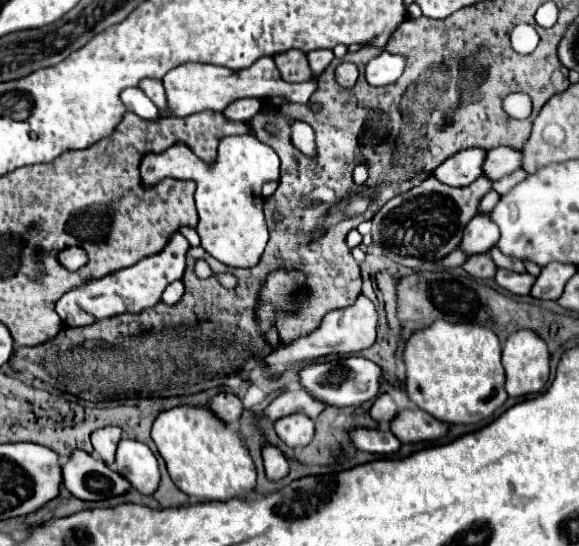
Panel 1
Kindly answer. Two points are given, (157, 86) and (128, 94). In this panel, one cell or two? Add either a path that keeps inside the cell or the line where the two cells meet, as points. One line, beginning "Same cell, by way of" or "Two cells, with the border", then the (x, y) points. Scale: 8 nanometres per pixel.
Two cells, with the border (139, 88), (143, 90), (143, 93), (161, 111)

